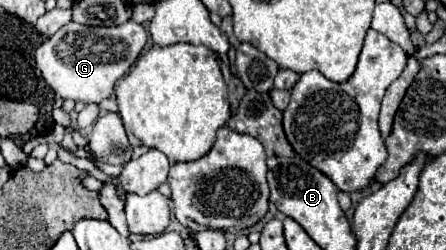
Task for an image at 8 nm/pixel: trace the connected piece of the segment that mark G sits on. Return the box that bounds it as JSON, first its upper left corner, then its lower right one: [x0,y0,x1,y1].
[34,20,148,104]

